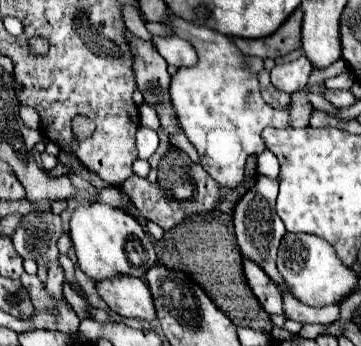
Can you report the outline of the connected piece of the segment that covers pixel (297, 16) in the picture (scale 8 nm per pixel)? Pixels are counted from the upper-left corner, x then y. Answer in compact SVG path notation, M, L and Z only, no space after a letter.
M297 8L275 34L257 40L233 38L233 42L247 56L279 58L301 46L301 20L303 20L303 12L301 8Z

